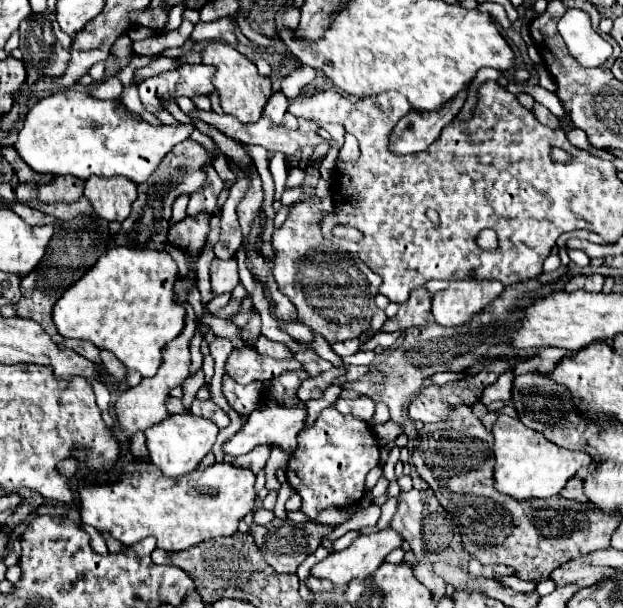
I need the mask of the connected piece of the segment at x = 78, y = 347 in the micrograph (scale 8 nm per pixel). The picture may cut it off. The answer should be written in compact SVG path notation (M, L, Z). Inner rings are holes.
M63 340L59 346L61 346L61 348L71 348L71 350L79 352L81 356L89 358L91 362L101 364L101 358L99 358L99 348L95 348L95 346L93 346L93 344L89 344L87 340Z

